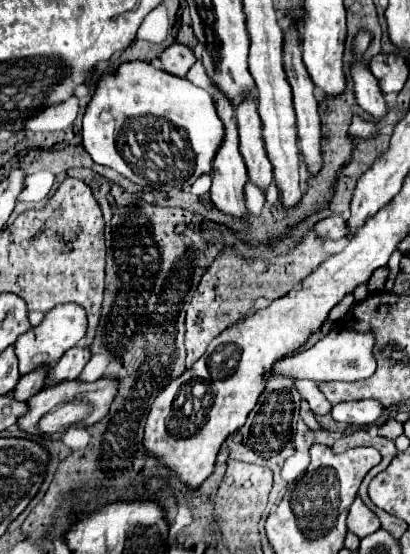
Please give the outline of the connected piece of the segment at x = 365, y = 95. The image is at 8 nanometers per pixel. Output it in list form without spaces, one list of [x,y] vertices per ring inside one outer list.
[[[360,62],[352,68],[352,80],[354,80],[354,88],[356,88],[356,100],[358,104],[376,120],[384,118],[388,114],[386,102],[384,102],[384,94],[378,88],[378,80],[372,76],[372,72],[362,66]]]

